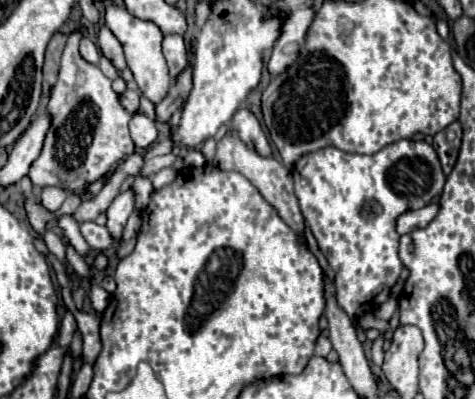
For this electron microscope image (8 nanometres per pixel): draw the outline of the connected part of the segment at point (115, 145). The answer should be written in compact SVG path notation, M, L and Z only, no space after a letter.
M79 32L67 38L59 78L49 100L49 114L53 116L51 128L39 158L31 164L29 178L33 186L55 186L81 200L93 200L95 194L89 192L89 186L97 180L105 180L135 150L127 126L133 114L123 108L119 94L111 88L111 80L99 66L81 58L77 50L79 40Z

